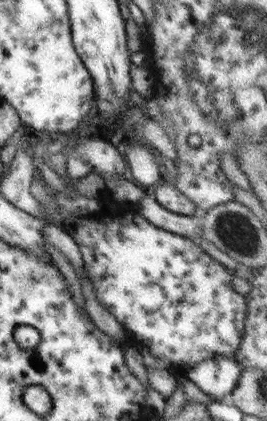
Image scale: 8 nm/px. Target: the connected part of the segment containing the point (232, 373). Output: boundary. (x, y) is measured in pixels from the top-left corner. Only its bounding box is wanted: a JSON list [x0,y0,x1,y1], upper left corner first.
[188,355,244,402]

